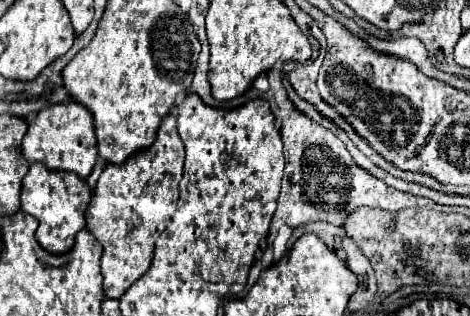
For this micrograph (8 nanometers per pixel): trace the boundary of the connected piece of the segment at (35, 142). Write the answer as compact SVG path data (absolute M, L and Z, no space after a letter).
M74 100L68 104L52 104L40 110L28 124L28 132L22 140L22 154L30 164L42 162L50 170L76 172L80 178L88 178L98 156L94 118L90 110Z

